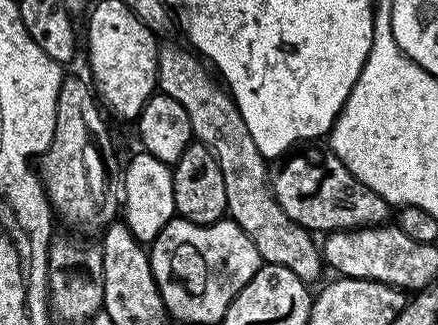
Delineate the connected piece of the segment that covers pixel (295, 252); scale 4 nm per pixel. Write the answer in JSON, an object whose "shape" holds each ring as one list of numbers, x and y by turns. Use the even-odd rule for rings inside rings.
{"shape":[[159,46,155,77,157,90,165,96,173,96,173,100,185,108,194,141,205,144,213,152,225,180,226,217,238,224,249,240,253,240,253,248,257,248,264,263,289,268,289,272,296,274,302,282,314,283,314,278,325,270,325,261,317,242,311,239,314,238,312,231,285,216,271,195,267,181,268,159,257,152,257,143,245,125,245,116,241,116,234,98,204,65,200,55,183,46]]}

